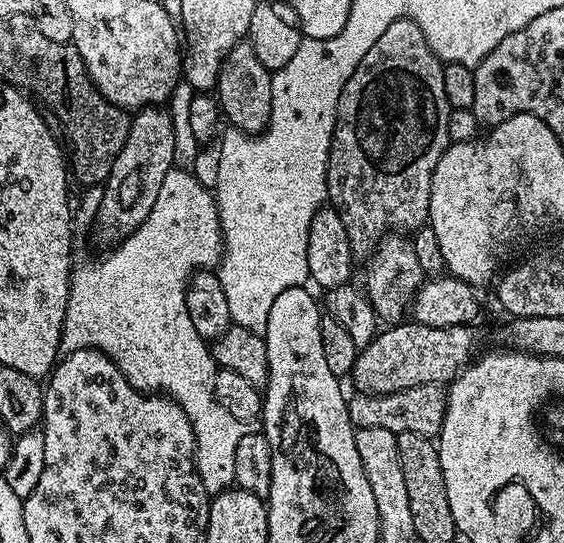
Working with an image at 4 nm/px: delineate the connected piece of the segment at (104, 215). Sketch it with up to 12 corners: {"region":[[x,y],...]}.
{"region":[[135,110],[101,188],[100,242],[146,220],[174,166],[173,117]]}

